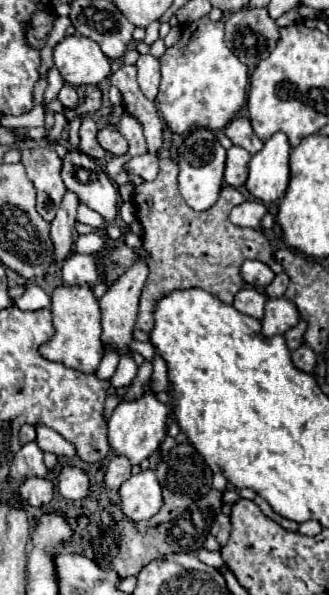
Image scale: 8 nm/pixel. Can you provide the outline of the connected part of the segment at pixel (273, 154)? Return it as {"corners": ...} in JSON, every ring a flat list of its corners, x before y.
{"corners":[[278,132,264,142,264,148,252,156,246,188,262,202,278,202,290,184,290,142]]}

